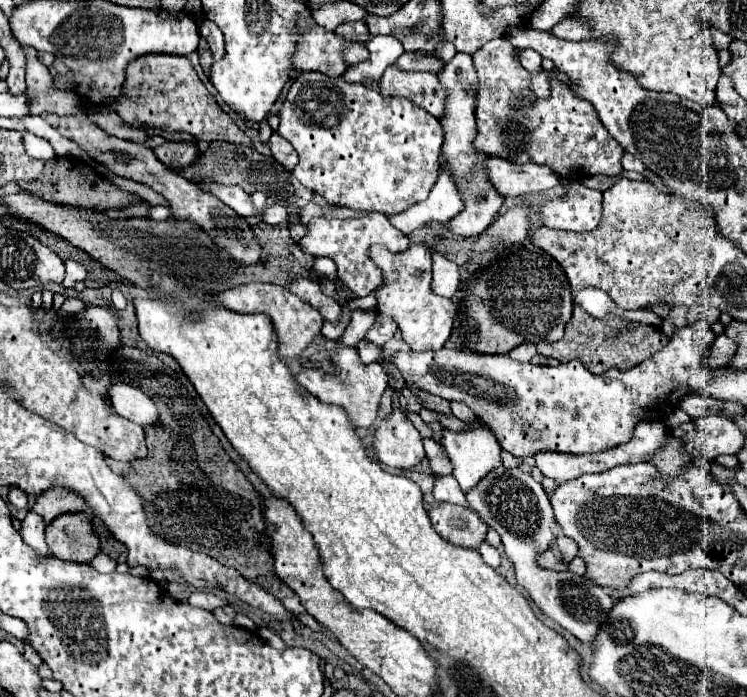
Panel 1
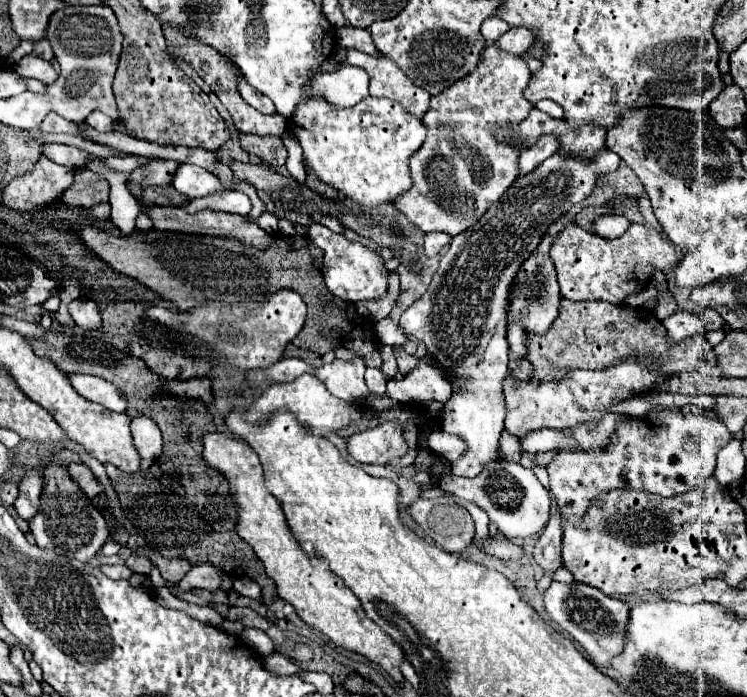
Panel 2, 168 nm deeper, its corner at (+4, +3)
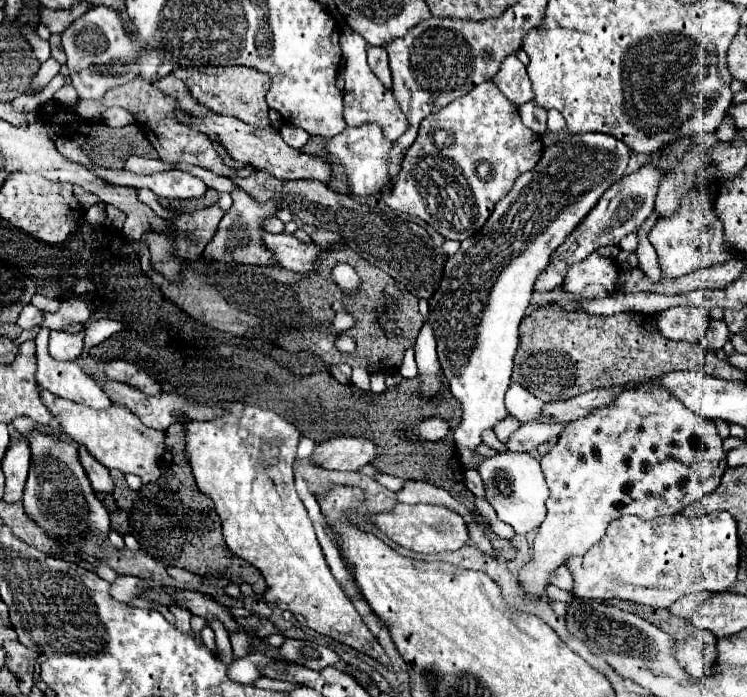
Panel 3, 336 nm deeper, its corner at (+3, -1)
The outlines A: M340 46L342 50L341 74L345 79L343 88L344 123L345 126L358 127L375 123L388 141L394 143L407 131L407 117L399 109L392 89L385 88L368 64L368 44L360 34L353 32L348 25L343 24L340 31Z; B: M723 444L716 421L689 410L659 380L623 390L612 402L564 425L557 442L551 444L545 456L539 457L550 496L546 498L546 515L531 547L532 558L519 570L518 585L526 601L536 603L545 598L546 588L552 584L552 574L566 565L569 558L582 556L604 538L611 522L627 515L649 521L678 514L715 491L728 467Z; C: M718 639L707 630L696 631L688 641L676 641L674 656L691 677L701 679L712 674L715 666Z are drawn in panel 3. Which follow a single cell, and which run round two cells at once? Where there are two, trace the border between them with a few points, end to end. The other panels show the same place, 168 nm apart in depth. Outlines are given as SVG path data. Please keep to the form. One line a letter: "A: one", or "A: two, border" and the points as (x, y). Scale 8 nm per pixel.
A: one
B: one
C: one

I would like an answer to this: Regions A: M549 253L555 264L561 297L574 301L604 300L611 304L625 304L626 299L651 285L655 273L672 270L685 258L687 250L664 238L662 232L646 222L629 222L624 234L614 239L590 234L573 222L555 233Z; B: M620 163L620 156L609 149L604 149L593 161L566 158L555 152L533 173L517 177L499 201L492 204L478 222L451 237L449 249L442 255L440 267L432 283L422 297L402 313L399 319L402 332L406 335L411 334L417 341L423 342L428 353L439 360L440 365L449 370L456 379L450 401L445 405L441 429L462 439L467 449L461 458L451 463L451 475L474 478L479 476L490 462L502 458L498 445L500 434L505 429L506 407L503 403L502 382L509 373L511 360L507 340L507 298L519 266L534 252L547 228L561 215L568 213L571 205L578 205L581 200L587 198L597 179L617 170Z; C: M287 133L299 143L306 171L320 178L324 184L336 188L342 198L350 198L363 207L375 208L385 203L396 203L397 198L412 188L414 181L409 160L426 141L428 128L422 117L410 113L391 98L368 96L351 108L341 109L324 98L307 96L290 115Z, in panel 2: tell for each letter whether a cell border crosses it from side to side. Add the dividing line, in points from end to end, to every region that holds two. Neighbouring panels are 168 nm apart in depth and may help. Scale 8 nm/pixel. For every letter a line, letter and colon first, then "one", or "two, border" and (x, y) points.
A: one
B: one
C: one

